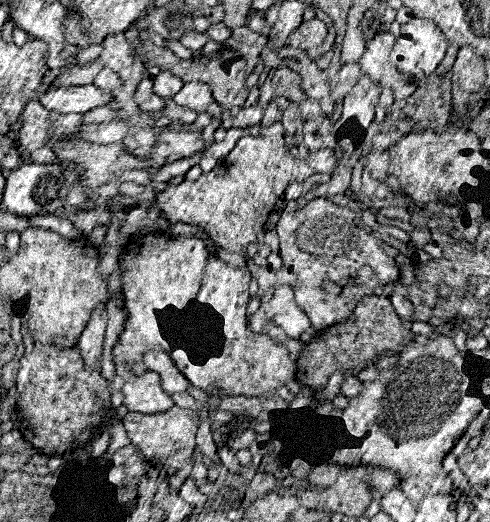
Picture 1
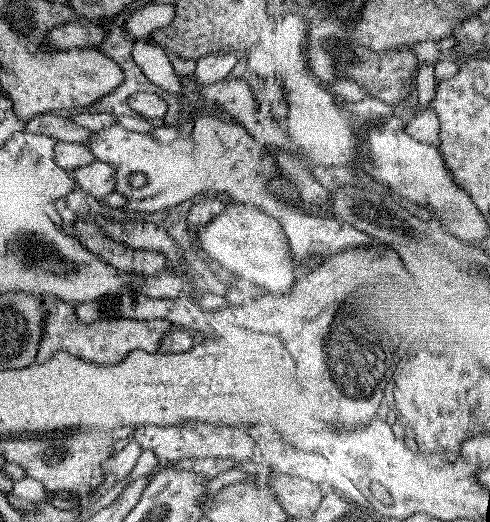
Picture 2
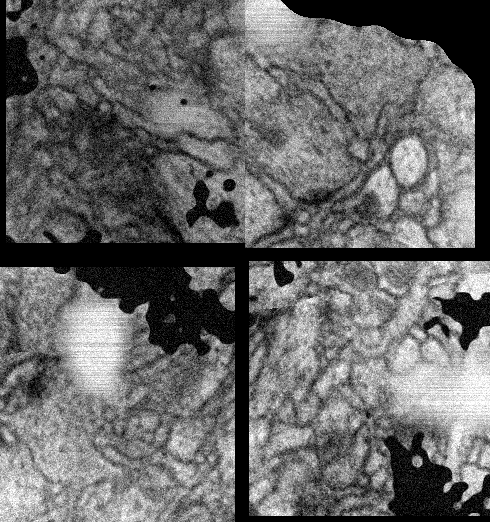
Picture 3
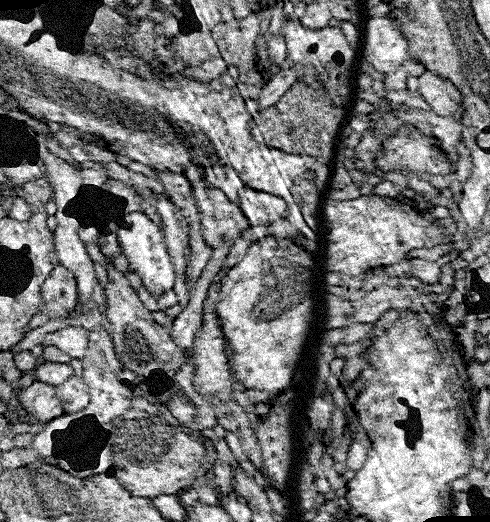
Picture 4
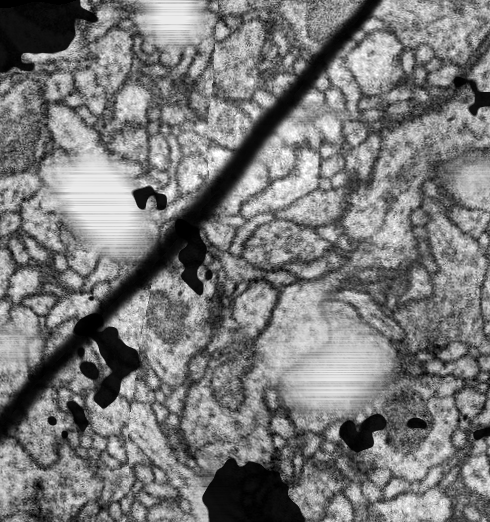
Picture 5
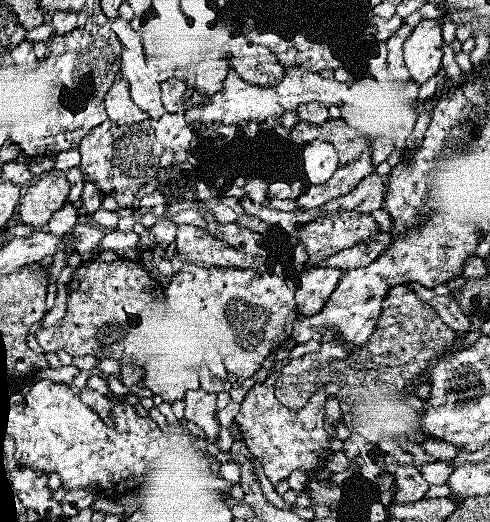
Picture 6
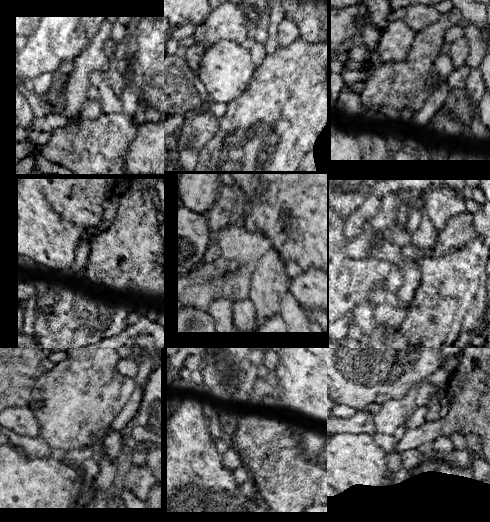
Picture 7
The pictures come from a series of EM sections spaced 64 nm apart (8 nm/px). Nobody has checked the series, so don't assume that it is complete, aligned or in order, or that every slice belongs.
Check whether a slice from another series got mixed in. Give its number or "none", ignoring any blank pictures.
2

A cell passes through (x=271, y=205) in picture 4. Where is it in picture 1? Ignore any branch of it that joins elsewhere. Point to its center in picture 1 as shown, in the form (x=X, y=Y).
(x=280, y=310)

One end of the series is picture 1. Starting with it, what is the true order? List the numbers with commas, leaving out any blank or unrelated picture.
1, 7, 3, 5, 6, 4

